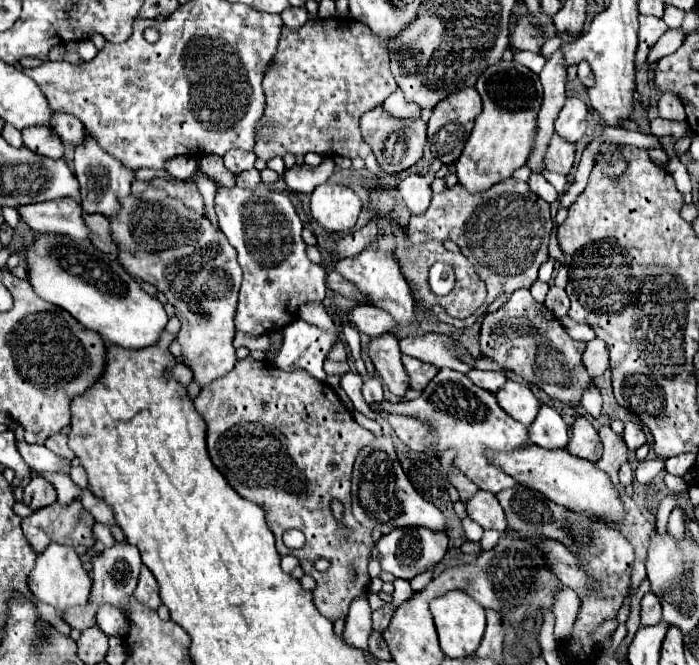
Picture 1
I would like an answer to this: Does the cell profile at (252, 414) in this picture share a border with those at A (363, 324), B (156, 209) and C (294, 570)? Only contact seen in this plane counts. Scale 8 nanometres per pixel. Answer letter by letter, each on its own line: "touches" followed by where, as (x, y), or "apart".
A: apart
B: touches (221, 376)
C: touches (297, 559)

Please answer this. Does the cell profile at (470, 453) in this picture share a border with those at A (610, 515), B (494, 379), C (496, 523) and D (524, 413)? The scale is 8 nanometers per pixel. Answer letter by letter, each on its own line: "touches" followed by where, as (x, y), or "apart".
A: touches (500, 467)
B: touches (478, 386)
C: touches (487, 491)
D: touches (507, 412)

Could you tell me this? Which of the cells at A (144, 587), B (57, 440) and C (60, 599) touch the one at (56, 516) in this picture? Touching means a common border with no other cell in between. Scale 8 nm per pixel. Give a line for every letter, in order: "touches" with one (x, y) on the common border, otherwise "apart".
A: apart
B: apart
C: touches (56, 543)

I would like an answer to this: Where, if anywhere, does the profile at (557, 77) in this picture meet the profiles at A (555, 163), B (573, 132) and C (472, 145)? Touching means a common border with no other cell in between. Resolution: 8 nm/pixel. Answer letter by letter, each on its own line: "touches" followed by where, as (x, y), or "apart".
A: touches (545, 151)
B: touches (557, 114)
C: touches (537, 116)

